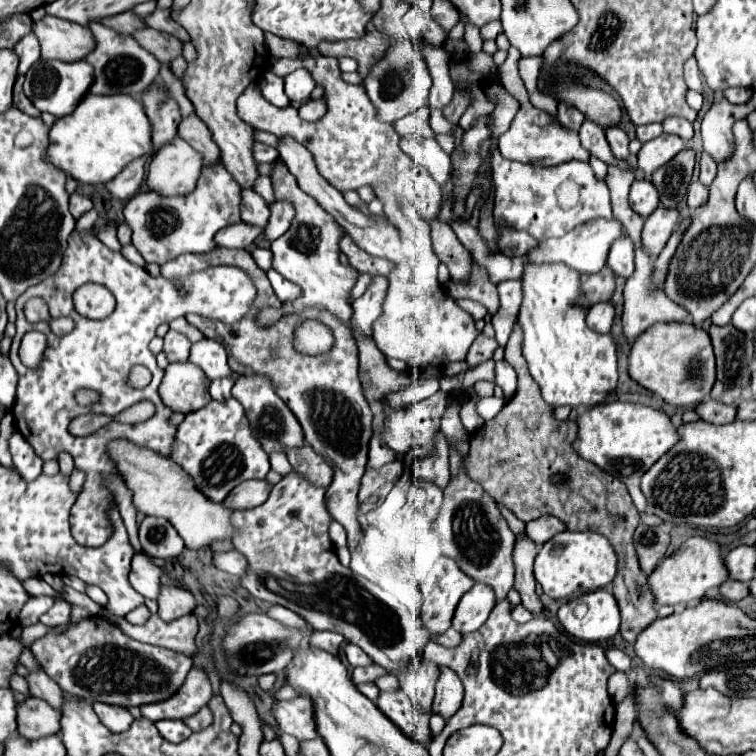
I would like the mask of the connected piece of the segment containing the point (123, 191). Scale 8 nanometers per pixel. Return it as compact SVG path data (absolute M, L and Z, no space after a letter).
M143 155L143 157L139 157L139 159L133 159L115 179L111 179L111 181L107 183L107 189L109 189L115 197L119 197L119 199L135 195L137 189L139 189L141 183L143 183L143 173L145 173L145 171L143 171L143 165L145 165L147 157L149 157L149 155Z

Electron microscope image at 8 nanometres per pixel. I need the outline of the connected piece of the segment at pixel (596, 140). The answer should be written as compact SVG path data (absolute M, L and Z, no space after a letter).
M585 121L585 123L581 125L579 137L581 137L581 145L583 145L593 157L601 159L603 163L613 165L613 167L619 167L619 169L631 169L631 167L635 167L633 163L623 161L623 159L617 159L617 157L611 153L609 143L607 143L607 139L605 139L605 131L601 131L601 127L595 127L595 123Z

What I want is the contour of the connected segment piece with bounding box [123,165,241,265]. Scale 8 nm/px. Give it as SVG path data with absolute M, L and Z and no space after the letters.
M223 165L205 167L195 189L189 195L161 197L153 191L137 193L123 209L125 223L133 231L133 245L147 263L167 263L183 253L209 253L215 247L215 233L227 225L239 223L241 185Z

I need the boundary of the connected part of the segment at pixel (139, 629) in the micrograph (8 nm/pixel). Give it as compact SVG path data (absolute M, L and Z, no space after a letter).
M105 609L99 615L105 615L109 621L117 623L121 627L121 631L125 631L129 637L133 637L141 643L165 647L165 649L183 653L187 657L195 657L199 653L199 649L195 645L195 635L199 631L199 625L197 625L197 619L193 613L183 615L169 623L163 621L159 615L151 615L145 625L131 625L131 623L127 623L127 619L117 619L117 617L109 615Z

